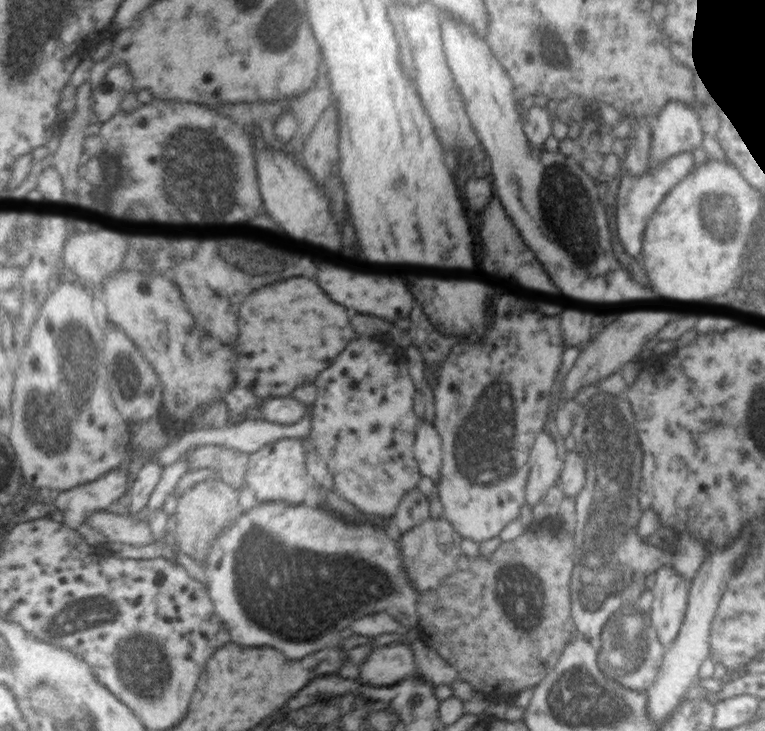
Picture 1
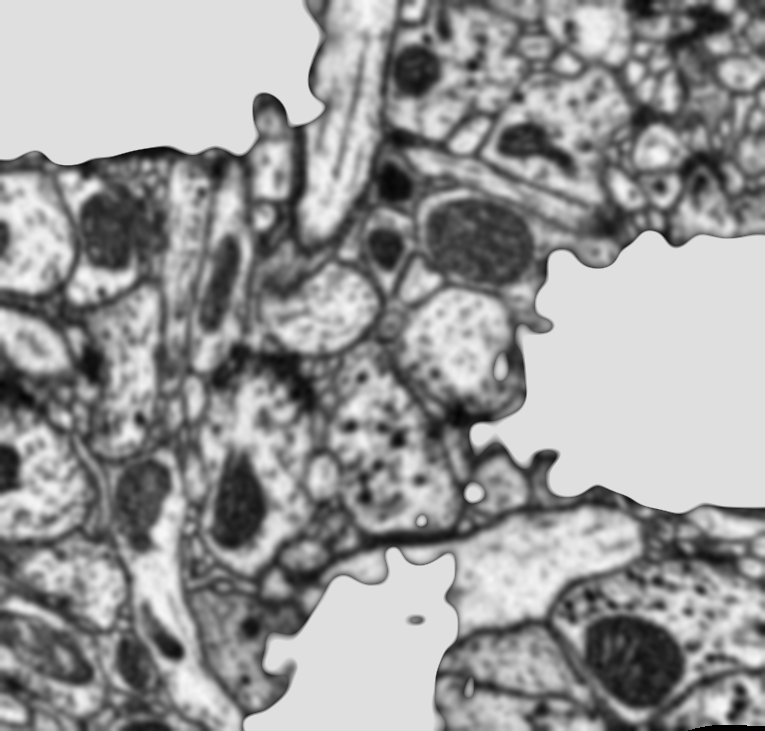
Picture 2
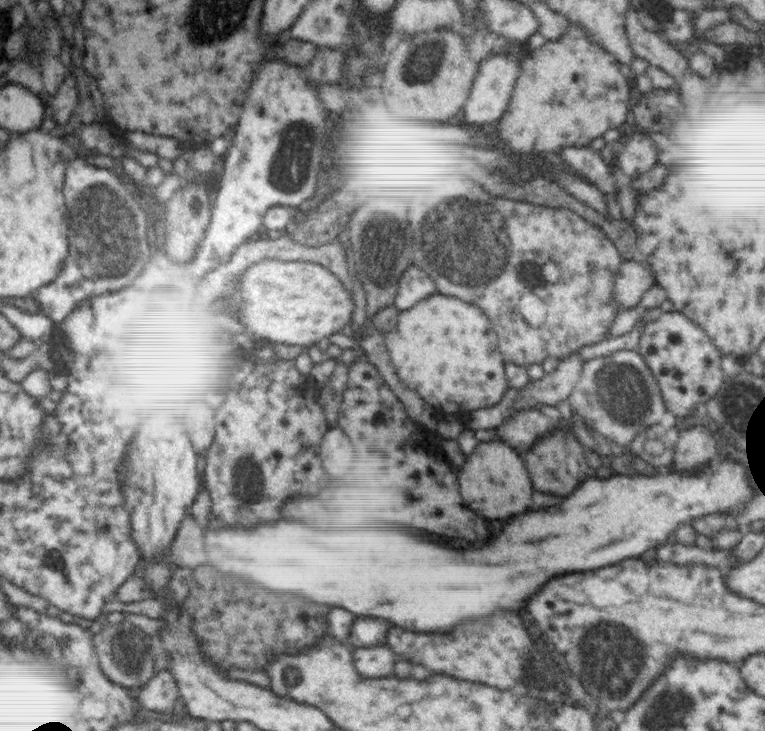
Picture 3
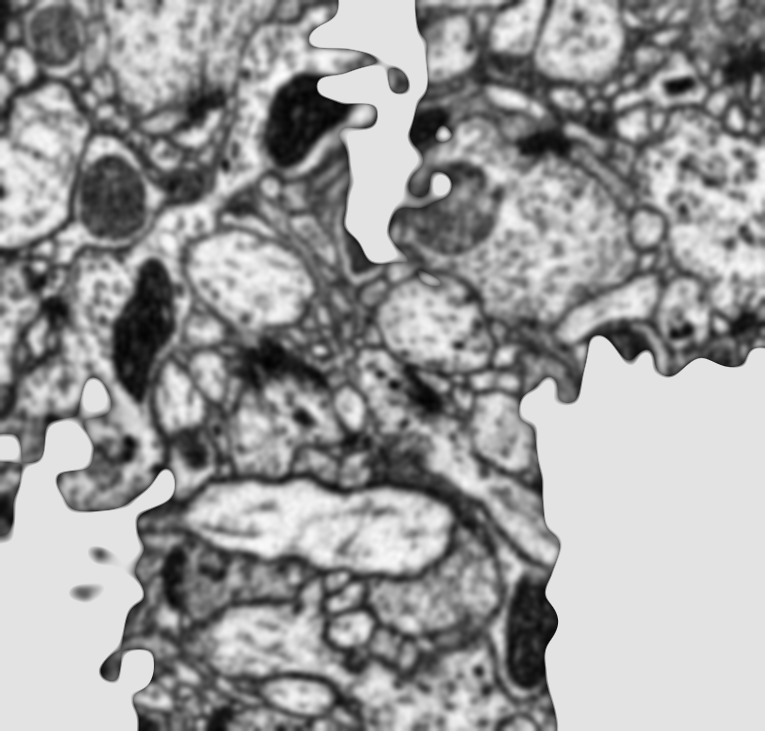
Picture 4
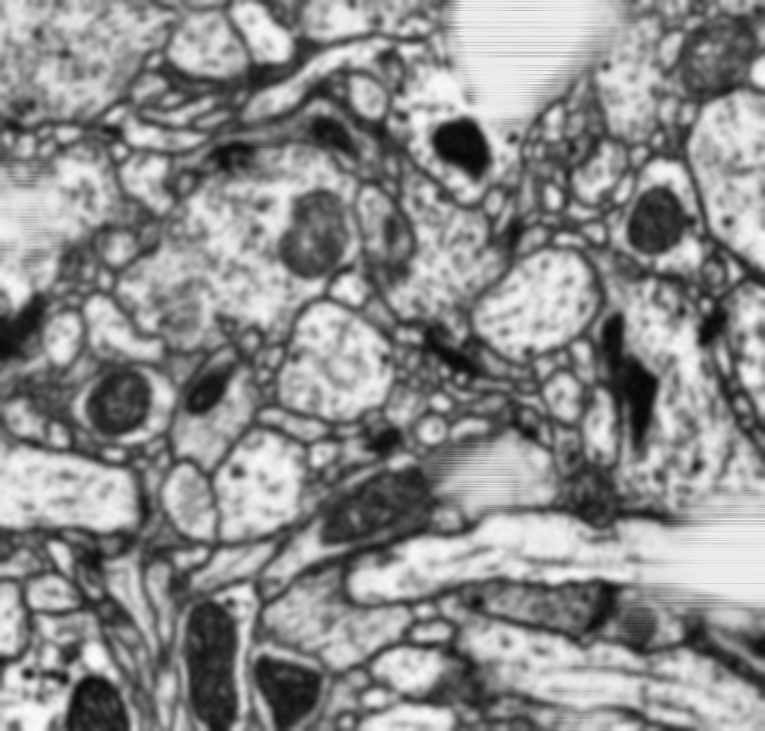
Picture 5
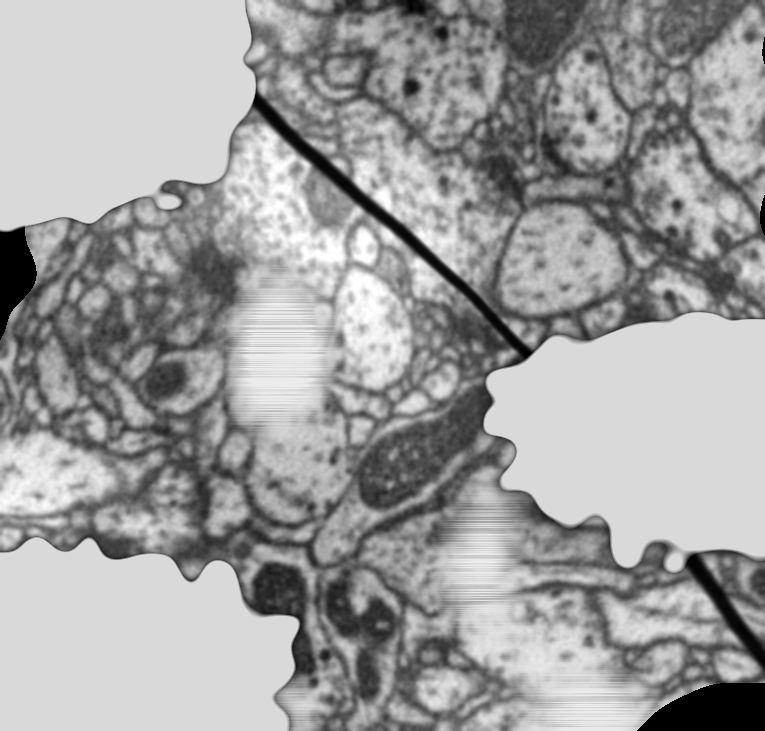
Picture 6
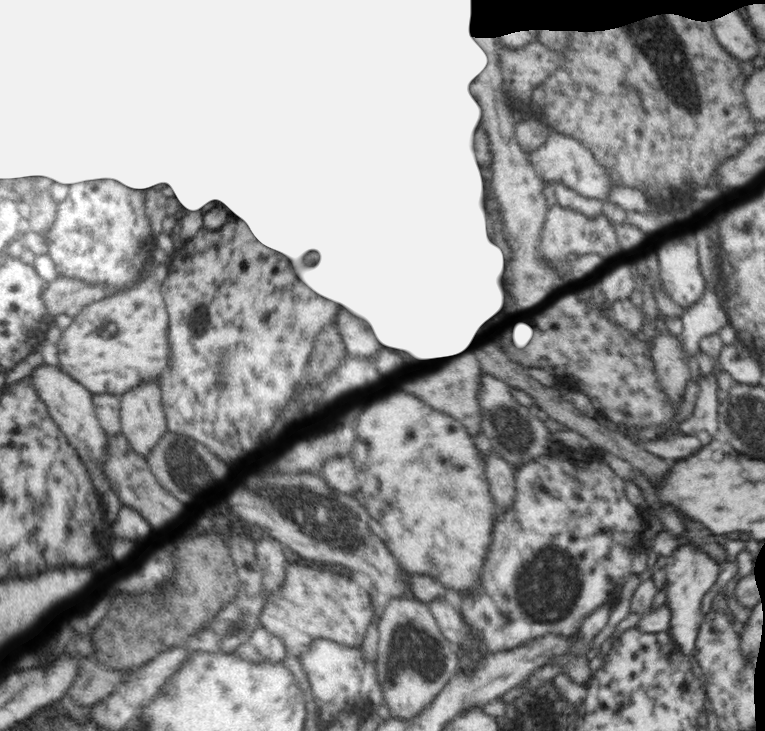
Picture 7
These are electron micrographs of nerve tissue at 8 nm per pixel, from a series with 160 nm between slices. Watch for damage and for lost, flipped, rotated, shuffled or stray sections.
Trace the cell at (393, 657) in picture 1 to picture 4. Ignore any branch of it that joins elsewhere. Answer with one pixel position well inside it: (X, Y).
(350, 629)

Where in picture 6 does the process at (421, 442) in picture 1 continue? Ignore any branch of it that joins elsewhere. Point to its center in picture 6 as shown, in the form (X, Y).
(439, 385)

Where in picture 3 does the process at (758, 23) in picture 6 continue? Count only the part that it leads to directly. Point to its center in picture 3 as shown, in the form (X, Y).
(9, 237)

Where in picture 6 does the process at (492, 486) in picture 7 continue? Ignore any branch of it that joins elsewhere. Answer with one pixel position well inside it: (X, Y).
(228, 511)

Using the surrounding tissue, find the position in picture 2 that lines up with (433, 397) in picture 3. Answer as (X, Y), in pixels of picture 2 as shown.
(443, 390)

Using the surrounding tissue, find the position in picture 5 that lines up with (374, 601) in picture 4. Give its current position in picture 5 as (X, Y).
(368, 643)

